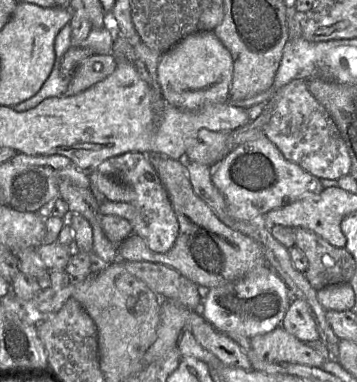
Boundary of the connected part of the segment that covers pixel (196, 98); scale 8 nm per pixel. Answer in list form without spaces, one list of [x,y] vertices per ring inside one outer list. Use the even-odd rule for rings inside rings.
[[[212,31],[190,34],[164,52],[157,68],[161,93],[168,105],[196,111],[209,103],[225,103],[233,77],[230,51]]]

